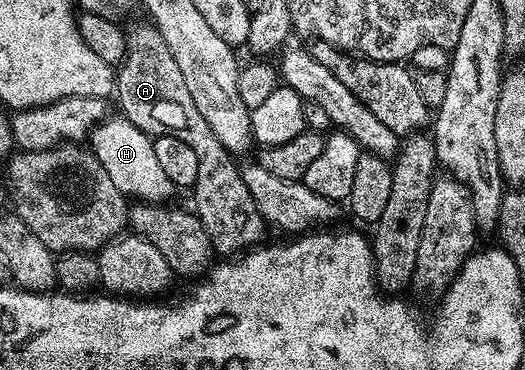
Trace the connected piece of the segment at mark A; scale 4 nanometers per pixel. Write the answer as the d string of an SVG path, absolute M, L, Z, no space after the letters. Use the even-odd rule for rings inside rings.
M148 20L137 21L130 28L126 28L125 32L125 59L121 62L119 68L115 73L115 98L121 104L119 109L120 116L127 118L135 127L139 127L144 133L149 134L150 137L162 137L165 133L167 135L175 135L179 139L183 139L183 143L187 143L187 147L191 147L191 151L195 151L195 155L199 159L199 175L195 179L195 183L191 187L191 194L193 193L193 205L197 217L203 223L203 227L207 231L207 235L211 239L214 250L221 255L233 255L238 251L248 251L262 240L261 237L267 230L267 222L261 217L259 207L255 207L255 199L251 199L251 191L247 191L247 185L243 183L241 178L241 169L238 166L233 166L235 161L234 154L227 151L227 147L223 147L223 143L219 143L219 139L215 139L215 131L211 131L211 127L207 123L207 119L203 119L203 115L199 115L199 107L195 107L195 99L191 99L191 91L187 91L187 82L183 80L183 74L179 71L179 63L175 63L175 55L171 55L171 47L167 47L167 43L163 43L163 35L159 35L156 25L150 23Z

